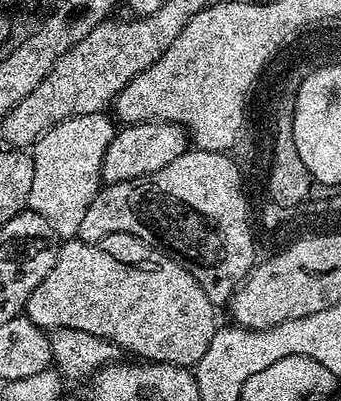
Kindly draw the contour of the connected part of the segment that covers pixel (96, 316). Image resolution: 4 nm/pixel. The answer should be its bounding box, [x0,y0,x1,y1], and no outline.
[25,234,217,368]

